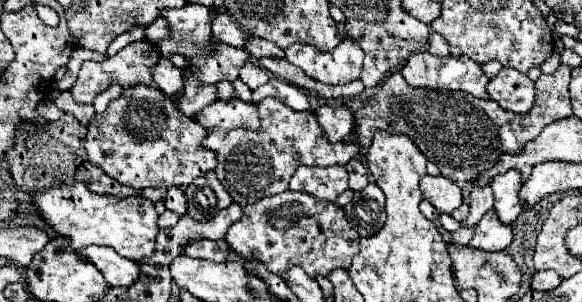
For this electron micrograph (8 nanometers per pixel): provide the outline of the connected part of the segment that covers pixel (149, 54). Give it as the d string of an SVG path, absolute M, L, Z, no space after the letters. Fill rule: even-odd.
M141 40L141 42L133 42L133 44L125 46L115 56L111 56L111 58L107 58L103 62L83 62L81 72L77 76L77 82L71 88L73 100L77 104L93 104L95 96L99 92L103 92L111 84L119 84L123 88L129 88L133 84L151 86L153 84L153 68L157 66L159 60L161 60L161 52L157 52L157 44Z

